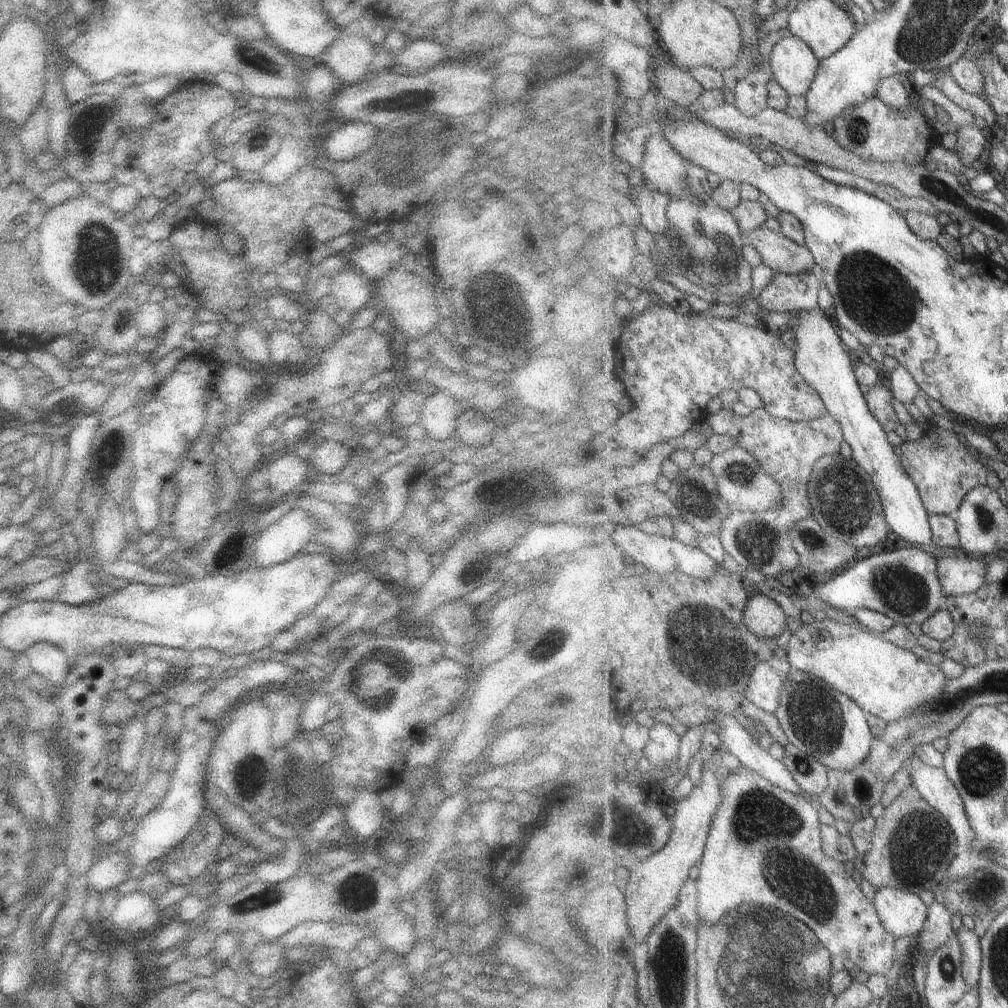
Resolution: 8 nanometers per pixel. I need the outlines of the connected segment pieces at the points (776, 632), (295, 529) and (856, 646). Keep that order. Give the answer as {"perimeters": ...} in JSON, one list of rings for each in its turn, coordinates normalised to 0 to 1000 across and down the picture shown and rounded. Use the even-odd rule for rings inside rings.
{"perimeters":[[[[750,589],[741,599],[739,618],[753,632],[770,634],[782,625],[782,609],[770,595]]],[[[292,501],[274,518],[259,528],[253,541],[250,564],[270,562],[288,556],[302,546],[313,531],[314,519],[309,508]]],[[[823,609],[816,616],[809,615],[805,619],[796,619],[783,635],[781,646],[788,664],[818,675],[851,696],[856,704],[870,709],[880,717],[895,714],[907,708],[909,704],[917,702],[919,698],[923,698],[927,692],[935,690],[938,687],[941,675],[933,660],[911,653],[907,647],[884,638],[879,630],[862,629],[851,620],[830,616]]]]}

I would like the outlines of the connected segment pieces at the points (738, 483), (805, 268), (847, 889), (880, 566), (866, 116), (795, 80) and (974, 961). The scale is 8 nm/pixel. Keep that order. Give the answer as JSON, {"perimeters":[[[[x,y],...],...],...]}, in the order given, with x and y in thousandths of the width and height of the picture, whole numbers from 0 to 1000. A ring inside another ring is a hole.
{"perimeters":[[[[730,442],[710,451],[703,461],[711,474],[712,496],[722,499],[726,507],[765,507],[777,495],[775,480],[757,466],[748,450],[736,443]]],[[[758,224],[738,231],[738,241],[754,250],[758,262],[770,271],[791,273],[812,269],[812,262],[804,245],[792,242],[776,230],[768,230]]],[[[736,761],[732,766],[718,773],[717,793],[710,807],[705,828],[693,857],[696,869],[694,877],[694,913],[712,915],[724,903],[734,897],[770,899],[805,919],[817,938],[838,952],[847,954],[848,963],[855,962],[865,967],[881,967],[889,956],[890,930],[882,925],[873,912],[868,893],[863,893],[854,877],[839,861],[837,855],[821,849],[816,842],[813,806],[798,790],[768,778],[751,764]],[[768,859],[768,883],[764,865]]],[[[909,541],[851,556],[834,569],[823,573],[825,576],[811,579],[807,593],[812,600],[827,607],[848,608],[863,604],[882,610],[890,620],[910,619],[915,622],[939,600],[939,591],[933,579],[931,554]]],[[[912,94],[905,95],[905,105],[899,111],[870,99],[867,95],[857,103],[841,107],[828,119],[828,136],[840,149],[858,159],[907,163],[917,163],[923,149],[933,143],[933,135],[921,122],[923,118],[911,108]]],[[[783,35],[767,47],[764,56],[767,73],[785,95],[801,95],[816,61],[800,41]]],[[[954,919],[945,928],[954,937],[954,962],[961,980],[970,980],[975,966],[975,939],[974,930],[966,923]]]]}

